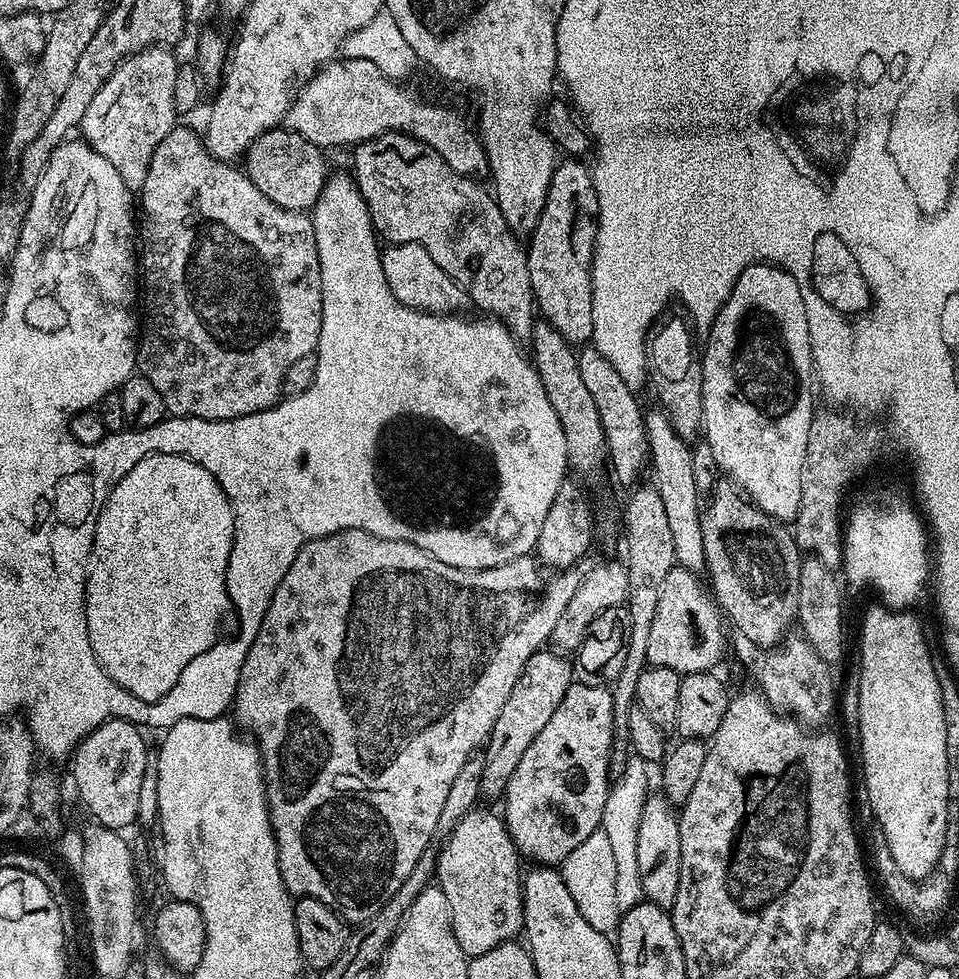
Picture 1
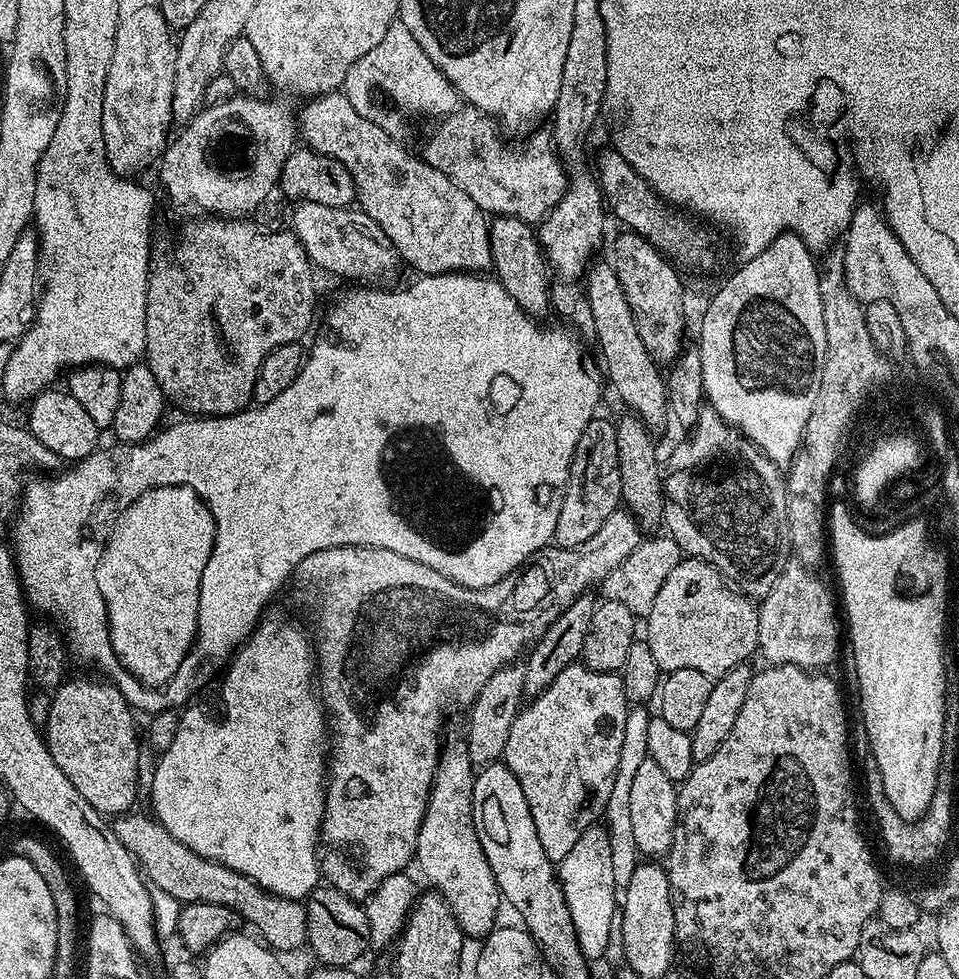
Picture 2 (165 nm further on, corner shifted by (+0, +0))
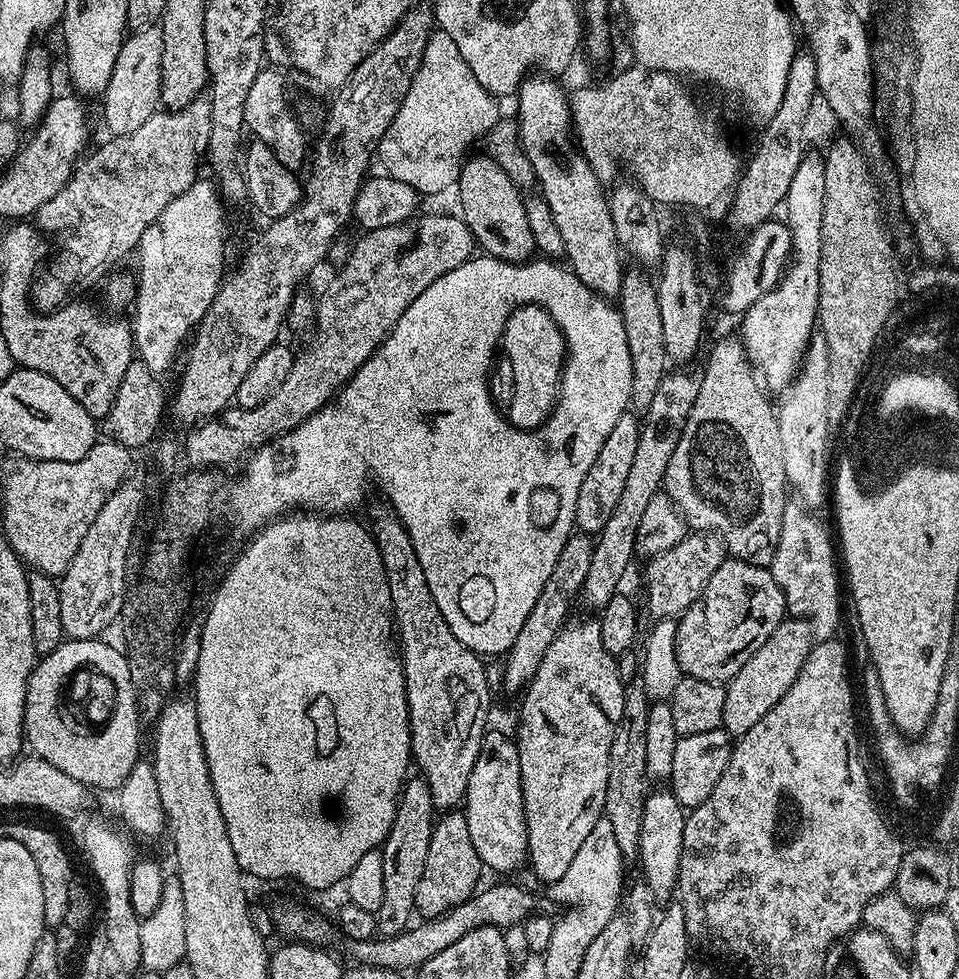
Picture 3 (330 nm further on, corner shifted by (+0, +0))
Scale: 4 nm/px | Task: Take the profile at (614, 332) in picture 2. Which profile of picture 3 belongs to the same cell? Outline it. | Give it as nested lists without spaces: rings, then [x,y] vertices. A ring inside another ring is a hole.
[[[532,74],[518,89],[520,101],[516,104],[514,120],[518,125],[520,146],[526,158],[530,158],[539,195],[546,198],[550,214],[554,214],[554,222],[562,233],[567,267],[601,296],[616,298],[620,295],[626,264],[620,261],[622,249],[618,234],[614,234],[614,218],[610,218],[606,188],[572,141],[572,109],[568,106],[565,89],[560,89],[552,80],[555,79],[548,74]]]

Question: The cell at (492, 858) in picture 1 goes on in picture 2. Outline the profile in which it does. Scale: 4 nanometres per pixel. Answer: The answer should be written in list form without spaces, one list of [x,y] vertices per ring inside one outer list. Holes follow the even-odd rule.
[[[445,735],[418,834],[414,864],[424,871],[425,878],[432,883],[429,885],[448,903],[465,937],[484,938],[496,928],[495,915],[502,897],[494,870],[490,870],[490,862],[478,842],[472,801],[475,781],[467,739],[463,735]]]

